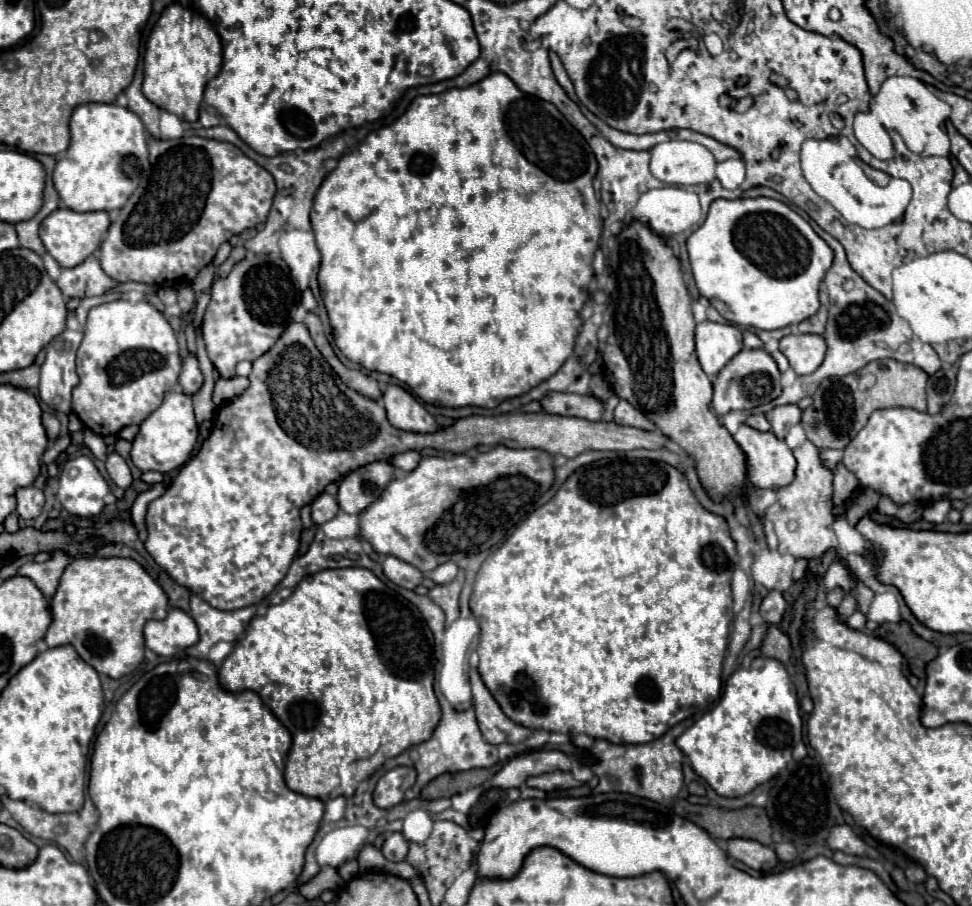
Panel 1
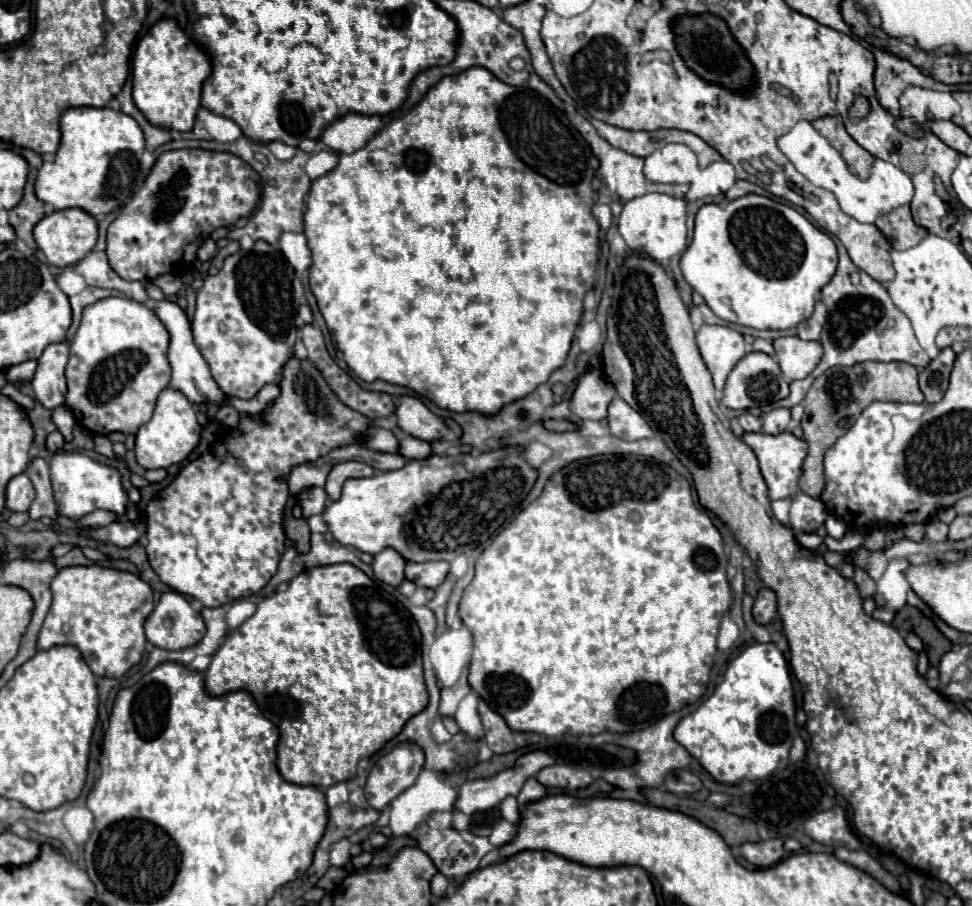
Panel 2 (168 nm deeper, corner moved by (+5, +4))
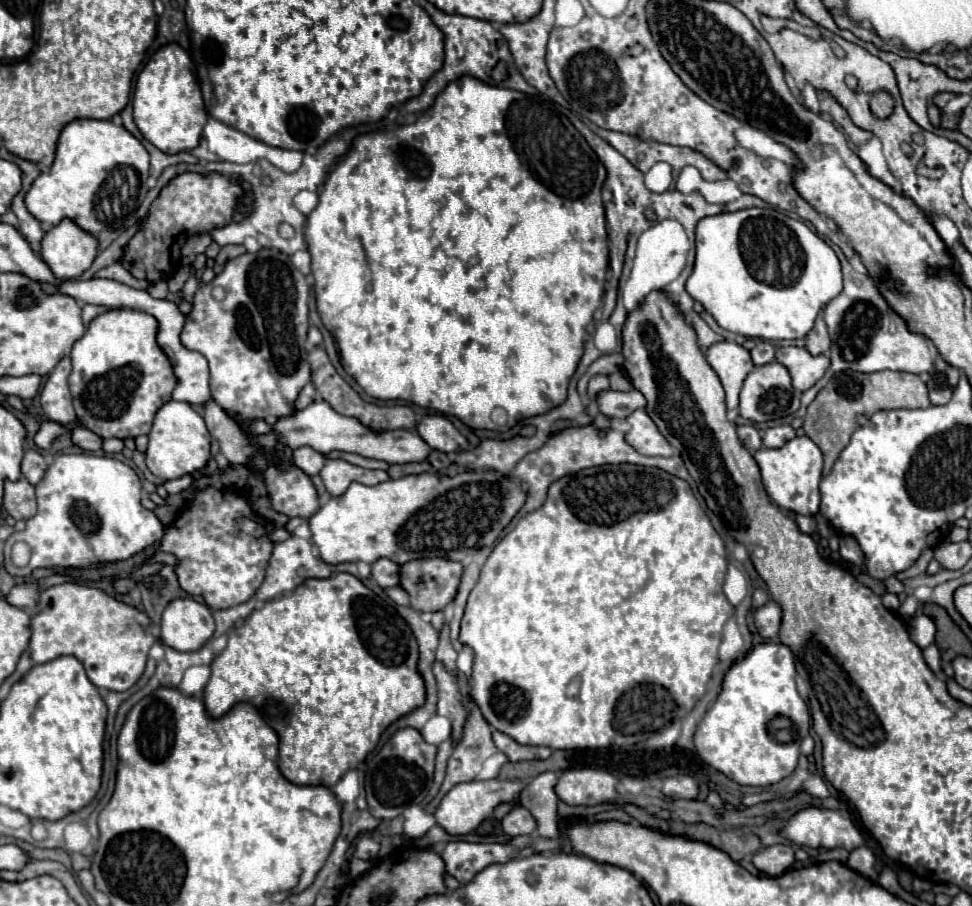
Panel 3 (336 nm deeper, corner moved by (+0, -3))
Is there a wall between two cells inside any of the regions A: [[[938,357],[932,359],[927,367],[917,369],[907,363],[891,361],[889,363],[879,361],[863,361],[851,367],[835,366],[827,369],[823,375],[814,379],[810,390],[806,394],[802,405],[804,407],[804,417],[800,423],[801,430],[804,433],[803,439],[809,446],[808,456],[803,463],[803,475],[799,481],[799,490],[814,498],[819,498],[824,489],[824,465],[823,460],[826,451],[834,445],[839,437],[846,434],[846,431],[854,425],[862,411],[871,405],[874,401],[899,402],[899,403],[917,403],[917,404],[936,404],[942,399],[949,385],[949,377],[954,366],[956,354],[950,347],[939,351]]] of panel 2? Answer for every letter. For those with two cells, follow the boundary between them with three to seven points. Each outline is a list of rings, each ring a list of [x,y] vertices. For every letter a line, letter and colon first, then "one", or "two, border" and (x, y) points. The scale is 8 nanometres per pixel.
A: two, border (919, 369), (918, 385), (925, 403)

